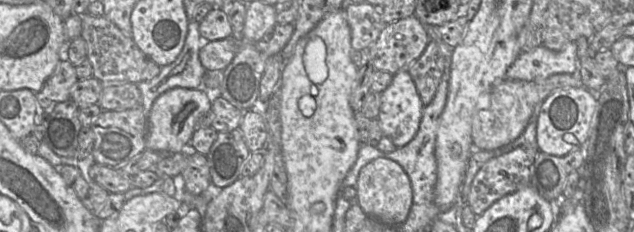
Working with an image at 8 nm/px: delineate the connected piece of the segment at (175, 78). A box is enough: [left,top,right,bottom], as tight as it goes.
[137,21,205,115]

